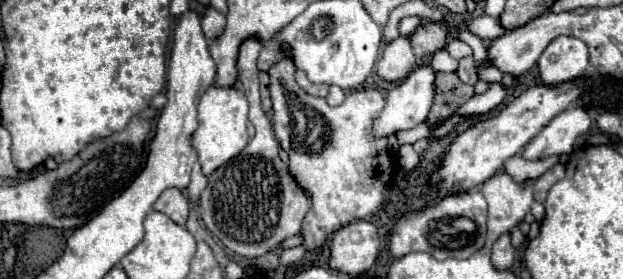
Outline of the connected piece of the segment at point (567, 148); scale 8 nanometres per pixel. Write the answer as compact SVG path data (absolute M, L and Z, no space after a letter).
M569 108L555 116L523 150L523 158L541 160L553 154L571 154L575 140L591 128L591 116L585 108Z

